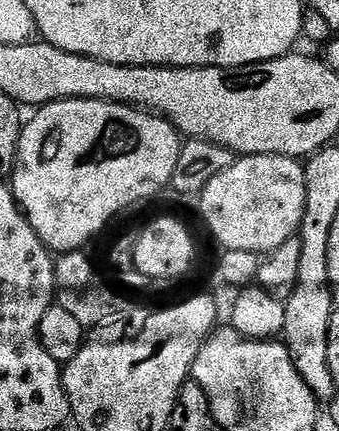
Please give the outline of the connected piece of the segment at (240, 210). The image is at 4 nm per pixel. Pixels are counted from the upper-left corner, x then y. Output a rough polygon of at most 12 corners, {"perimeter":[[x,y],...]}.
{"perimeter":[[240,156],[197,201],[224,250],[266,255],[299,232],[305,168]]}

